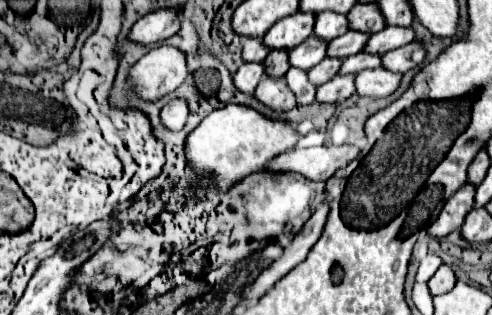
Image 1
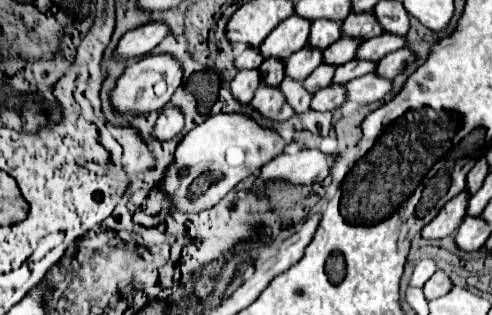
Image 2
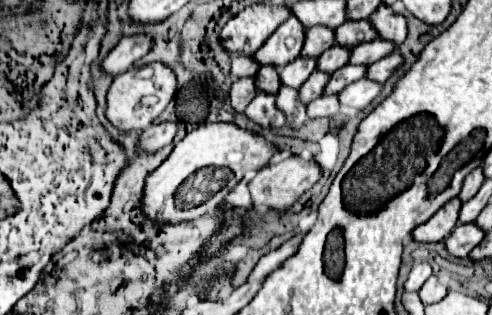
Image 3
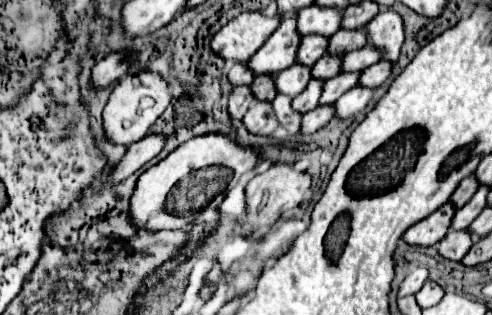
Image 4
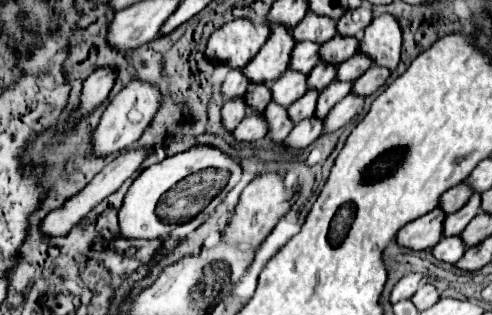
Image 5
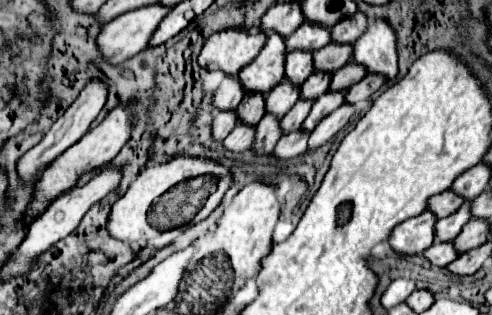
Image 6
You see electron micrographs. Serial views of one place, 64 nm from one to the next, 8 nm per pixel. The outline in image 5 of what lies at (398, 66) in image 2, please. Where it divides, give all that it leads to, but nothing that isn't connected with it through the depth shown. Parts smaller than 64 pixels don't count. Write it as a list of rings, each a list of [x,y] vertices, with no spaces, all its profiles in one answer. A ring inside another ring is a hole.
[[[374,64],[372,68],[368,68],[368,70],[354,82],[352,92],[360,92],[362,96],[372,94],[372,92],[376,92],[376,90],[388,80],[388,76],[390,76],[390,70],[388,70],[388,68]]]

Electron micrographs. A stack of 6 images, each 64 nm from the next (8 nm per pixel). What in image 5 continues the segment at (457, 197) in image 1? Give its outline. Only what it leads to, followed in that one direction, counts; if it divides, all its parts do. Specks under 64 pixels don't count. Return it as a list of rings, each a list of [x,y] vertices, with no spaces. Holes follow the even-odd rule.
[[[436,208],[434,212],[428,212],[426,216],[412,220],[412,224],[406,224],[404,230],[398,232],[396,240],[400,246],[412,250],[434,248],[434,244],[440,242],[444,234],[444,220],[446,220],[446,212],[442,208]]]

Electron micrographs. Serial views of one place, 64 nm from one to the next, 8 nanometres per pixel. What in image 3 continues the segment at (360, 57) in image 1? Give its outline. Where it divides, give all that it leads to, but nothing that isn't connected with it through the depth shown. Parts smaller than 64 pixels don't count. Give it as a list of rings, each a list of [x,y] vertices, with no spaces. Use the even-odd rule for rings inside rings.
[[[346,64],[344,68],[340,68],[340,70],[336,70],[336,72],[332,74],[332,78],[330,78],[330,82],[326,84],[326,90],[324,90],[324,92],[336,92],[336,94],[340,94],[340,92],[346,88],[346,84],[364,78],[366,72],[368,72],[368,66],[362,66],[362,64],[360,64],[360,66]]]

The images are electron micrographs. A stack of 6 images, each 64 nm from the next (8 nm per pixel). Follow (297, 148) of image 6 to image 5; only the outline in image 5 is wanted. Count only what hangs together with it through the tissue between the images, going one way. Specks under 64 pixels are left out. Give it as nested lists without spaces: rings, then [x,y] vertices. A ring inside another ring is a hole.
[[[310,116],[306,120],[302,120],[300,124],[296,124],[296,128],[290,132],[288,140],[284,140],[286,148],[306,148],[308,144],[312,144],[324,128],[324,118],[318,116]]]

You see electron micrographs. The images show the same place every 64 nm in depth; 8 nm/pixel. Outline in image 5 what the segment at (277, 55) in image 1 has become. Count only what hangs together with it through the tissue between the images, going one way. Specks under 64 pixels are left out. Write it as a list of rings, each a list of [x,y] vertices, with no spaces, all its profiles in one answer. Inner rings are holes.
[[[250,84],[248,92],[246,92],[246,104],[258,112],[262,112],[272,100],[272,92],[266,84]]]

